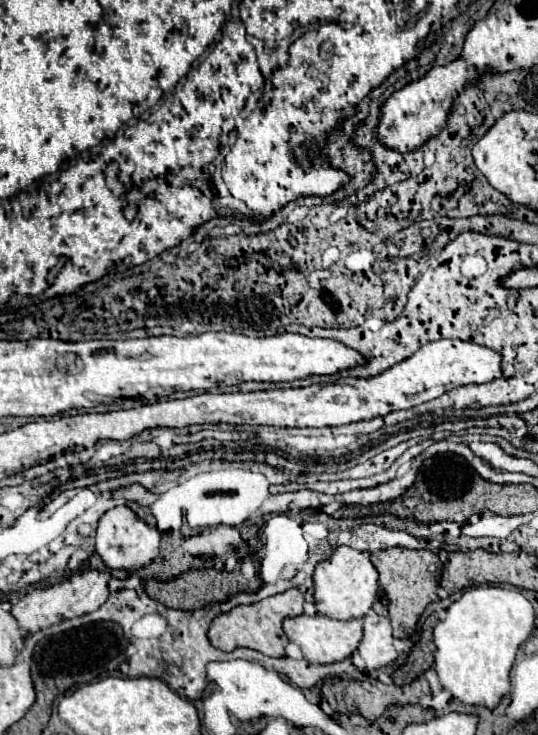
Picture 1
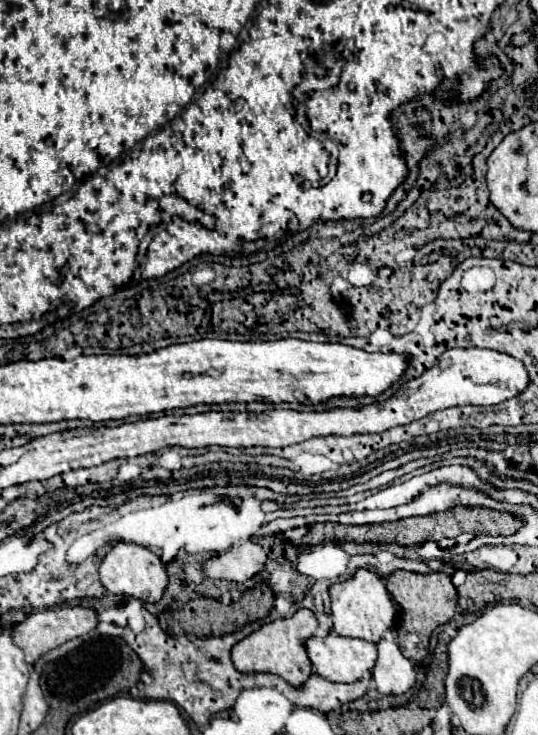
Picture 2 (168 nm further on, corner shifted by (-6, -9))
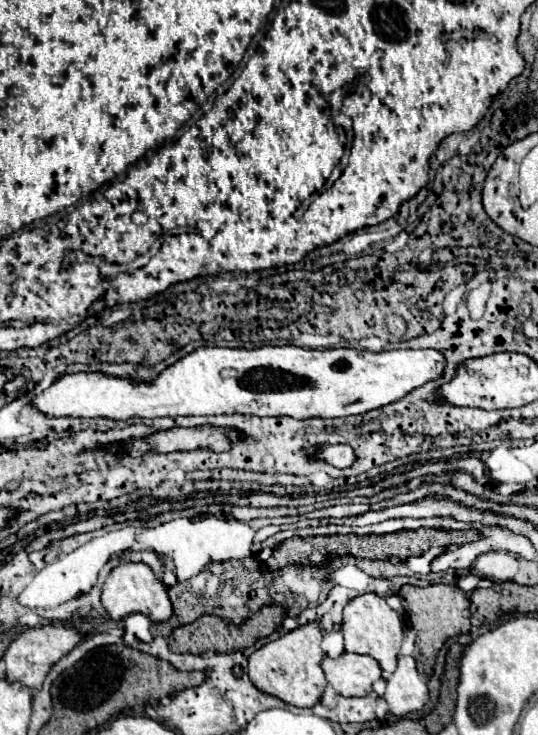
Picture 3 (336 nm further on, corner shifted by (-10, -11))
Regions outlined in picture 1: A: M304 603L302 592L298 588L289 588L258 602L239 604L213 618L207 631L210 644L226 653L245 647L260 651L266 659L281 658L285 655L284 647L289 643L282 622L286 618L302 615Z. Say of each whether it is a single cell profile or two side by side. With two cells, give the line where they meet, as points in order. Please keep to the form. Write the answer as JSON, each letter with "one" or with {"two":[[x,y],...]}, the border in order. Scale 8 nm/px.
{"A":"one"}

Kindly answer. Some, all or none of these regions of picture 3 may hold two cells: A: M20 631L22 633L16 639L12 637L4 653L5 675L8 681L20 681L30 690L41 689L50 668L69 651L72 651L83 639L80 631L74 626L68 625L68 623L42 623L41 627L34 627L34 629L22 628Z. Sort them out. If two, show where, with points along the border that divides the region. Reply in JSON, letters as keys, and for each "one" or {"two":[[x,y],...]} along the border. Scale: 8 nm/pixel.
{"A":"one"}

